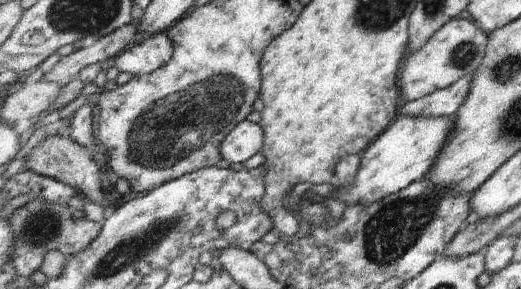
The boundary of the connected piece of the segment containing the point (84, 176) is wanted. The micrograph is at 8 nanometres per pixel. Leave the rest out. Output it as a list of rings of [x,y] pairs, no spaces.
[[[52,135],[39,142],[29,152],[24,167],[28,171],[40,173],[77,189],[86,201],[100,204],[107,210],[107,205],[104,203],[106,198],[102,190],[102,174],[99,172],[103,163],[94,162],[94,158],[88,152],[89,149],[92,148],[78,144],[71,136]]]

